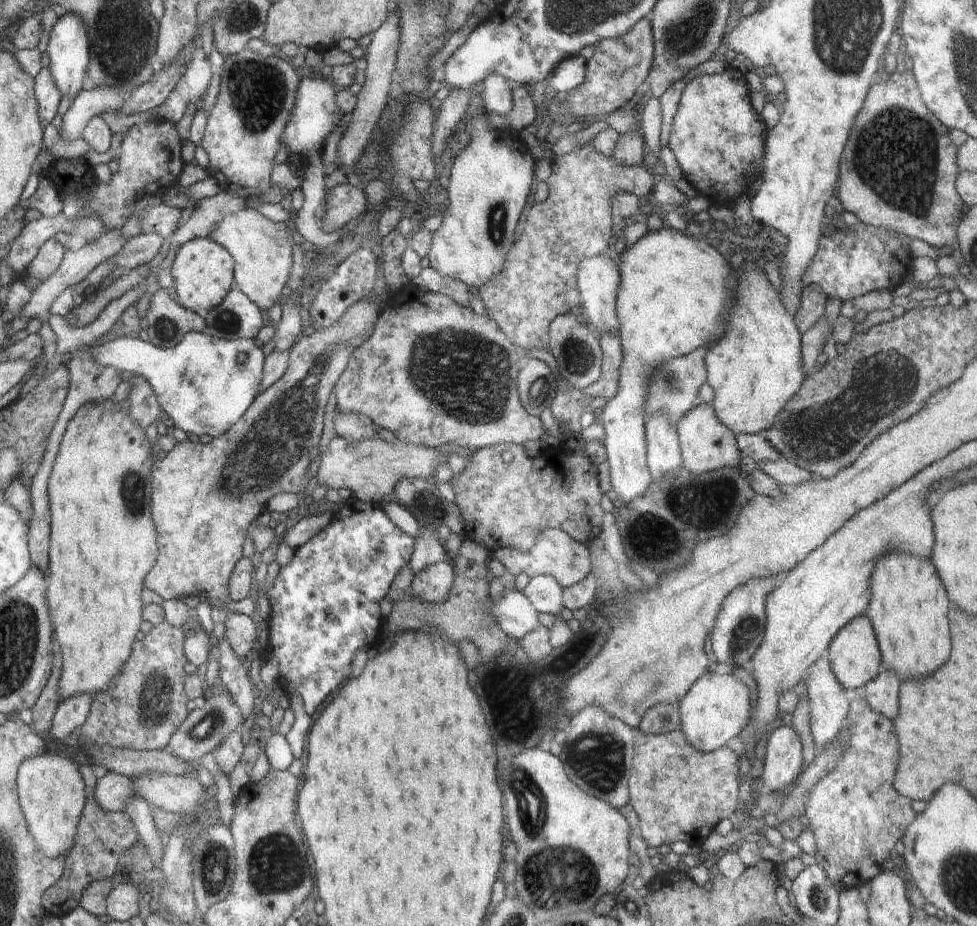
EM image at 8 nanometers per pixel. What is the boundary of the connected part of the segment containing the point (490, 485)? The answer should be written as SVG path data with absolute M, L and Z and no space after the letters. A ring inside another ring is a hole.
M500 443L489 444L487 447L482 447L481 449L473 450L469 461L465 464L462 472L458 473L458 476L450 479L449 483L452 485L455 494L455 504L461 512L462 518L465 522L464 537L472 539L478 544L484 545L493 555L500 548L512 548L521 551L522 553L529 553L534 543L537 541L537 536L546 529L560 529L569 534L576 542L590 546L590 543L597 534L600 534L601 526L605 520L606 512L600 507L600 499L604 493L600 489L600 479L598 477L597 466L588 458L584 446L581 449L572 451L567 451L562 447L548 447L540 450L540 454L536 456L530 456L523 444L518 443Z

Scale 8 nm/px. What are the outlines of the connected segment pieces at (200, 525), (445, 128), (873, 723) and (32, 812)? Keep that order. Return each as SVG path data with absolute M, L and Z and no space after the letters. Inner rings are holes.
M384 291L374 298L363 298L348 307L335 325L322 327L310 336L302 333L290 348L287 371L272 386L257 394L256 401L236 425L207 444L194 444L188 438L177 442L163 460L154 463L154 522L158 522L158 546L162 546L162 550L160 558L156 558L158 566L154 566L146 577L148 590L156 592L164 601L185 600L189 596L229 599L230 576L237 562L246 556L246 535L252 522L270 510L270 502L274 502L278 494L292 492L301 497L306 488L306 468L318 454L326 402L332 386L340 380L354 351L369 341L378 317L386 307L388 295ZM321 356L326 356L326 364L314 378L314 365Z
M450 89L447 98L441 102L438 122L435 122L433 149L434 154L441 154L447 138L452 134L453 128L464 119L470 102L471 92L467 89Z
M852 694L851 705L848 711L848 716L845 720L845 726L842 727L848 728L847 732L847 741L844 741L844 748L846 748L842 752L842 756L839 758L836 766L832 770L830 770L824 778L820 779L819 782L814 785L810 791L807 793L805 799L805 808L804 808L804 816L806 816L809 821L808 829L812 831L814 834L814 838L816 841L816 853L815 858L818 865L820 865L825 871L826 874L831 878L831 881L835 884L836 890L839 892L844 891L845 889L849 889L852 887L860 887L864 884L868 884L875 876L878 876L882 872L882 862L886 860L886 858L892 858L892 851L894 850L894 846L896 846L896 842L903 837L907 826L917 817L917 813L912 809L911 800L904 795L901 795L892 784L892 779L897 767L897 760L899 759L898 752L898 743L894 734L894 725L892 720L886 718L883 714L876 712L865 699L864 694Z
M56 748L29 758L17 774L17 794L26 816L25 822L28 822L38 846L50 858L64 856L76 844L77 826L87 799L85 780L78 776L78 767L63 748Z

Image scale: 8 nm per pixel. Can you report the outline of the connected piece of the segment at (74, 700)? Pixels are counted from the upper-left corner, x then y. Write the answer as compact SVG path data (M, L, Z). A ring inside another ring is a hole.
M75 694L60 701L51 720L49 735L52 740L62 740L77 731L88 718L93 694Z

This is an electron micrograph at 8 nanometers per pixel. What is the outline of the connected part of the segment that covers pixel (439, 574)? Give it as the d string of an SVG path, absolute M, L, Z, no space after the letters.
M434 563L413 575L410 594L429 603L441 603L455 577L453 565Z

